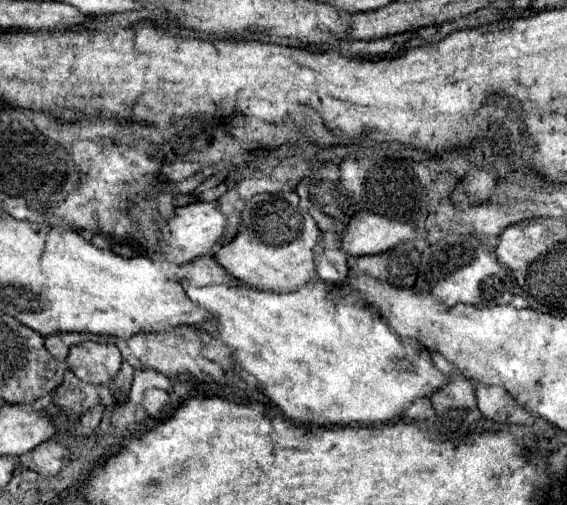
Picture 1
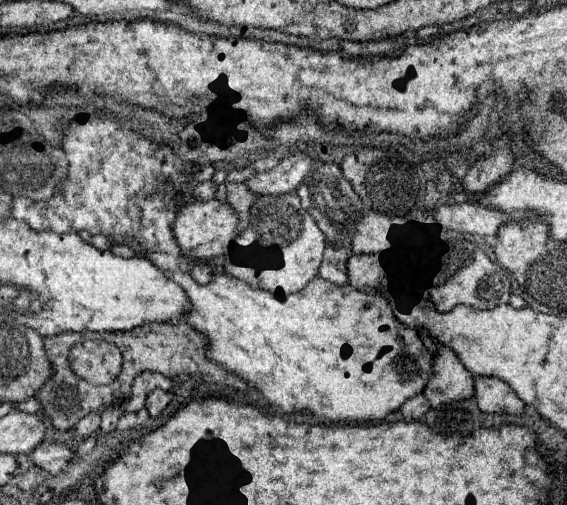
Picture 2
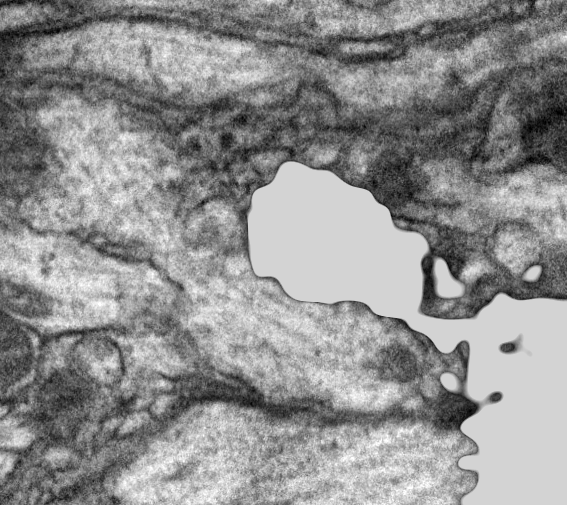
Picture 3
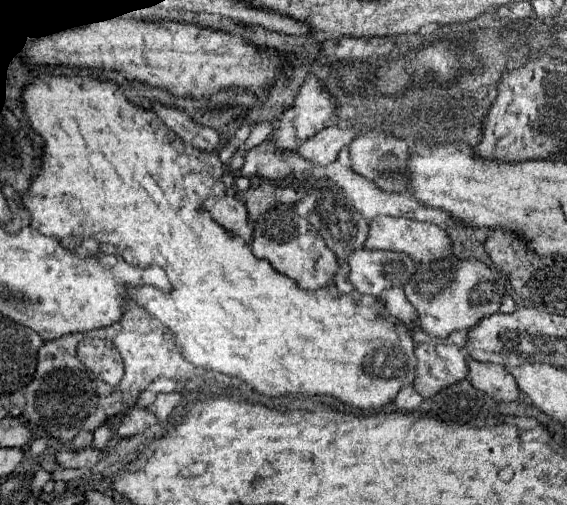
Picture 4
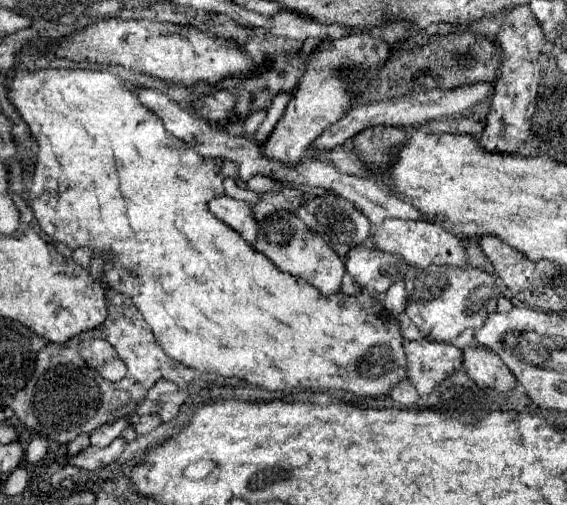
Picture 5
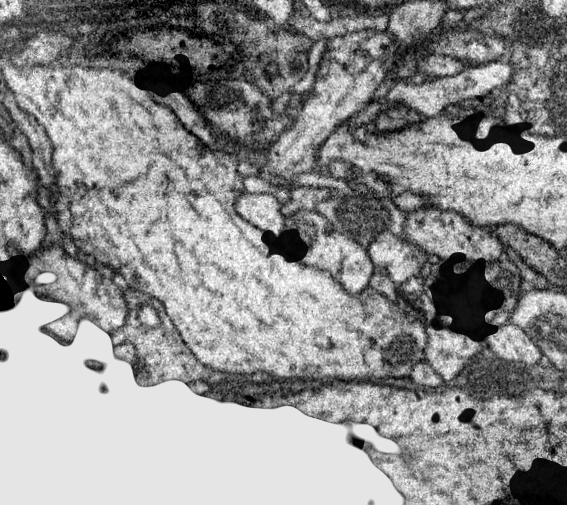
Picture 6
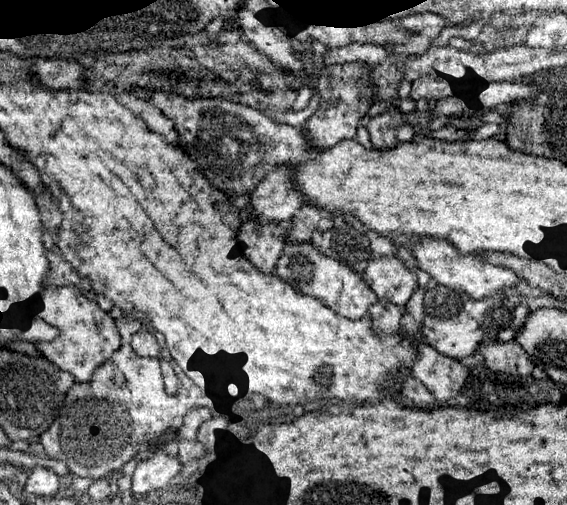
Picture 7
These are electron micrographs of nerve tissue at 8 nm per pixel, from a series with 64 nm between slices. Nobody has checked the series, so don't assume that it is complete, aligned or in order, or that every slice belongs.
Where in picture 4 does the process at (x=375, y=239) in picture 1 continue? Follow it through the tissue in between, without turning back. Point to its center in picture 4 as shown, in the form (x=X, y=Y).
(x=425, y=243)

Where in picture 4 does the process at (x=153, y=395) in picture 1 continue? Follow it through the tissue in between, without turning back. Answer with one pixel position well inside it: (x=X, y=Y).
(x=165, y=403)

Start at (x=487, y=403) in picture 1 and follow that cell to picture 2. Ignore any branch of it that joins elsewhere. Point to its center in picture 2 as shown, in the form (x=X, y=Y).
(x=491, y=395)

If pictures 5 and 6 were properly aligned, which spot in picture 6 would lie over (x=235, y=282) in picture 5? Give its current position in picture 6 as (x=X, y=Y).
(x=260, y=278)

